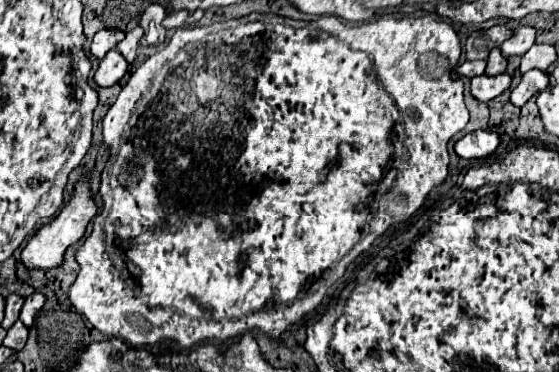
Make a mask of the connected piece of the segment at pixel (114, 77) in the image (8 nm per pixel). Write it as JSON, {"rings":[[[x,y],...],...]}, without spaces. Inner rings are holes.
{"rings":[[[112,49],[100,61],[100,67],[98,67],[94,79],[100,87],[112,87],[126,75],[126,71],[128,71],[128,61],[116,49]]]}

